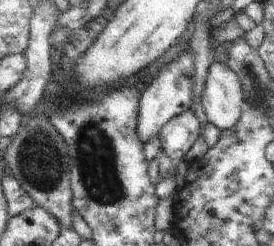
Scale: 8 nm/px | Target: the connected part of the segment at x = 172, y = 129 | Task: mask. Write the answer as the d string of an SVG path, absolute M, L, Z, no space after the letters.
M191 109L174 117L160 133L161 149L174 162L183 159L201 135L201 121Z

